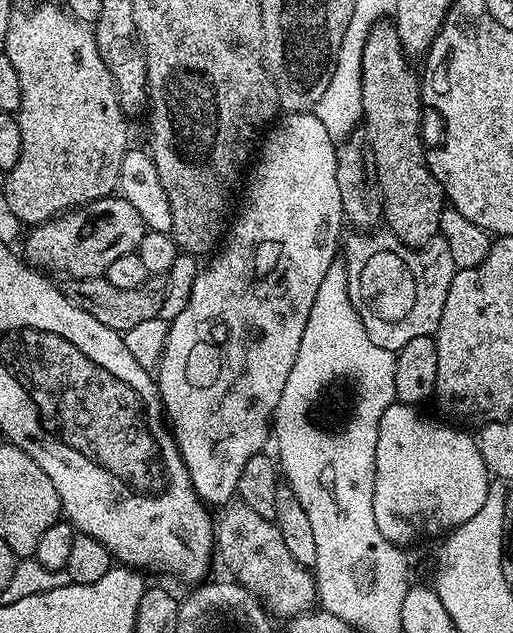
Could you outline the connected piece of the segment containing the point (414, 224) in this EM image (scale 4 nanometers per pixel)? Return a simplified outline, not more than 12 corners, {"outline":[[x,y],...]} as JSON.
{"outline":[[392,21],[363,44],[361,112],[384,225],[420,248],[447,199]]}

